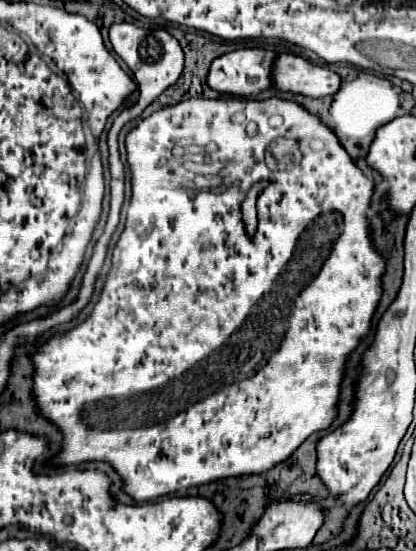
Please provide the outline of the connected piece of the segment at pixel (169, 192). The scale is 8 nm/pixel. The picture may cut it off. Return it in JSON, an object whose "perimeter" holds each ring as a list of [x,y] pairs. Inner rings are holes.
{"perimeter":[[[192,98],[170,108],[162,108],[152,116],[144,118],[140,126],[136,126],[126,136],[126,150],[128,150],[128,164],[132,172],[132,198],[128,206],[126,228],[118,240],[118,246],[114,248],[110,278],[104,286],[98,304],[94,306],[92,316],[86,322],[76,326],[72,332],[54,336],[50,342],[36,348],[34,396],[38,402],[38,410],[48,420],[52,420],[64,436],[64,448],[54,458],[54,464],[80,464],[90,460],[110,462],[116,468],[116,472],[122,476],[126,494],[130,494],[138,502],[146,502],[178,492],[180,488],[208,484],[218,478],[266,472],[274,468],[278,462],[286,460],[306,440],[306,436],[328,428],[336,418],[336,402],[340,396],[344,360],[356,348],[358,340],[370,330],[372,314],[382,296],[382,274],[386,264],[384,258],[376,254],[376,250],[372,248],[370,230],[366,222],[366,212],[370,208],[370,198],[374,194],[372,178],[364,176],[354,166],[352,158],[338,144],[336,134],[296,102],[280,100],[280,98],[268,98],[262,102],[258,100],[242,102],[240,98],[232,98],[232,100]],[[248,122],[256,122],[258,126],[256,136],[246,134]],[[278,136],[296,138],[296,144],[302,152],[300,164],[290,172],[272,172],[264,162],[266,146]],[[312,138],[320,138],[320,150],[314,150],[310,146]],[[208,142],[216,146],[240,146],[240,148],[236,148],[234,162],[228,162],[218,172],[218,176],[222,178],[220,186],[198,188],[194,184],[194,174],[184,170],[182,160],[174,158],[172,150],[176,146],[192,146],[192,144],[206,146]],[[260,180],[268,180],[268,188],[264,188],[258,194],[258,202],[256,202],[258,232],[254,240],[250,240],[242,220],[240,204],[246,192]],[[188,190],[194,190],[194,198],[190,198]]]}

